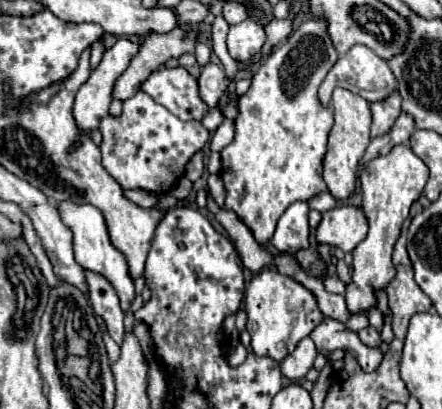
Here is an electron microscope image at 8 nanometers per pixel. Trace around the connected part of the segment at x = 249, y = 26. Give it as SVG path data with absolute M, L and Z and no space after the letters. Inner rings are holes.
M252 19L230 25L228 37L226 37L228 53L236 61L248 61L254 53L258 53L262 49L264 41L266 41L264 29L260 25L256 25Z

